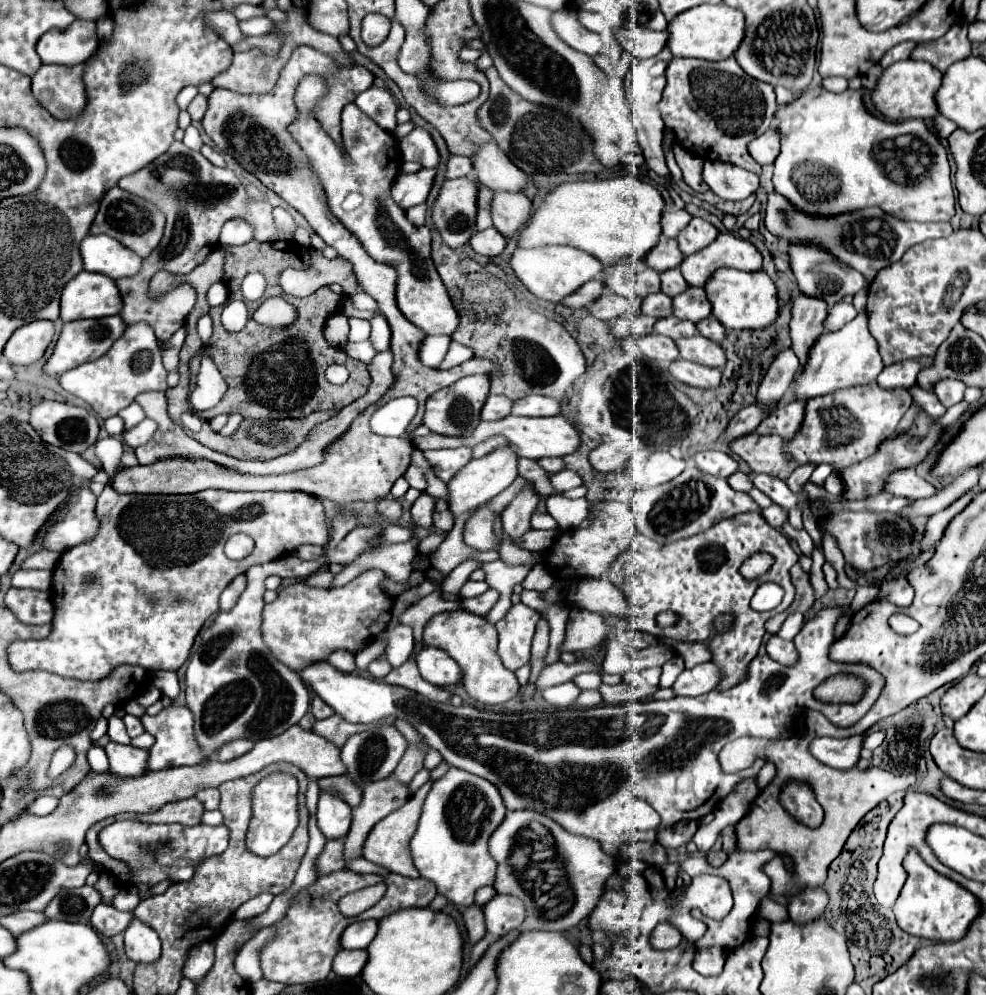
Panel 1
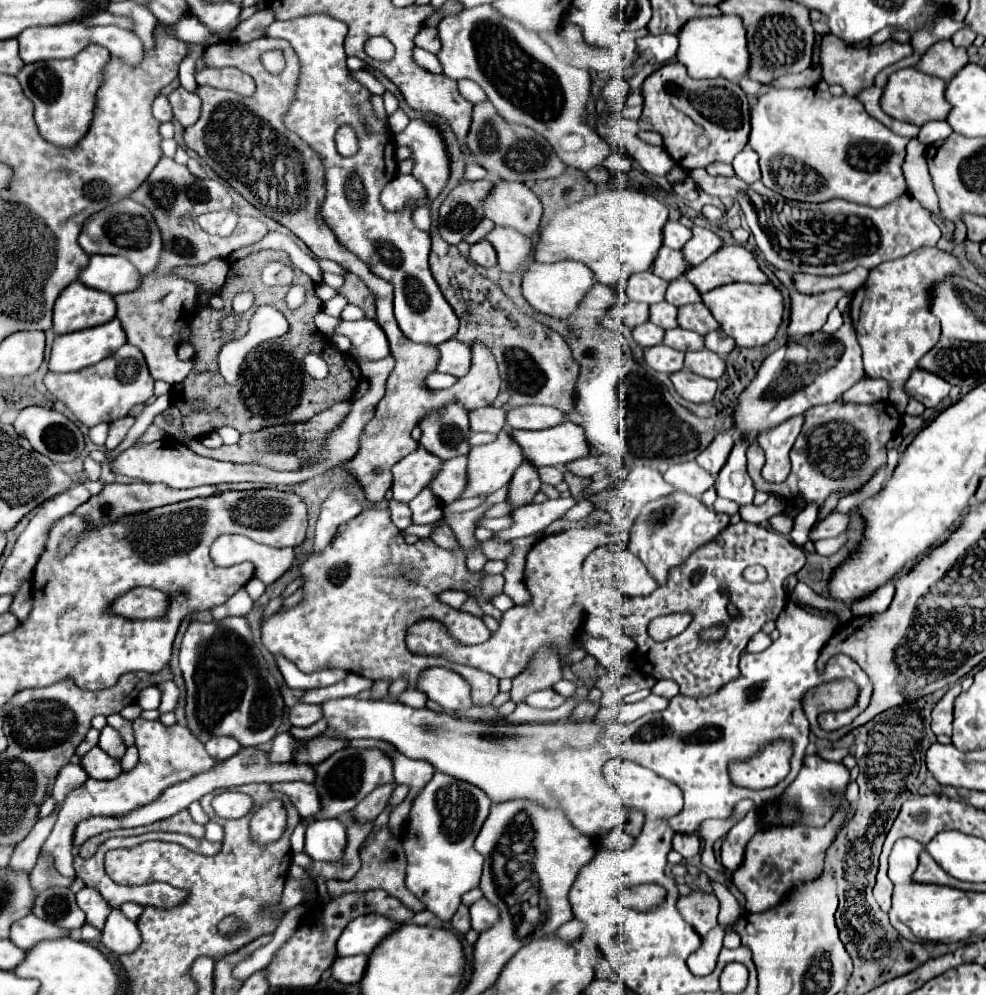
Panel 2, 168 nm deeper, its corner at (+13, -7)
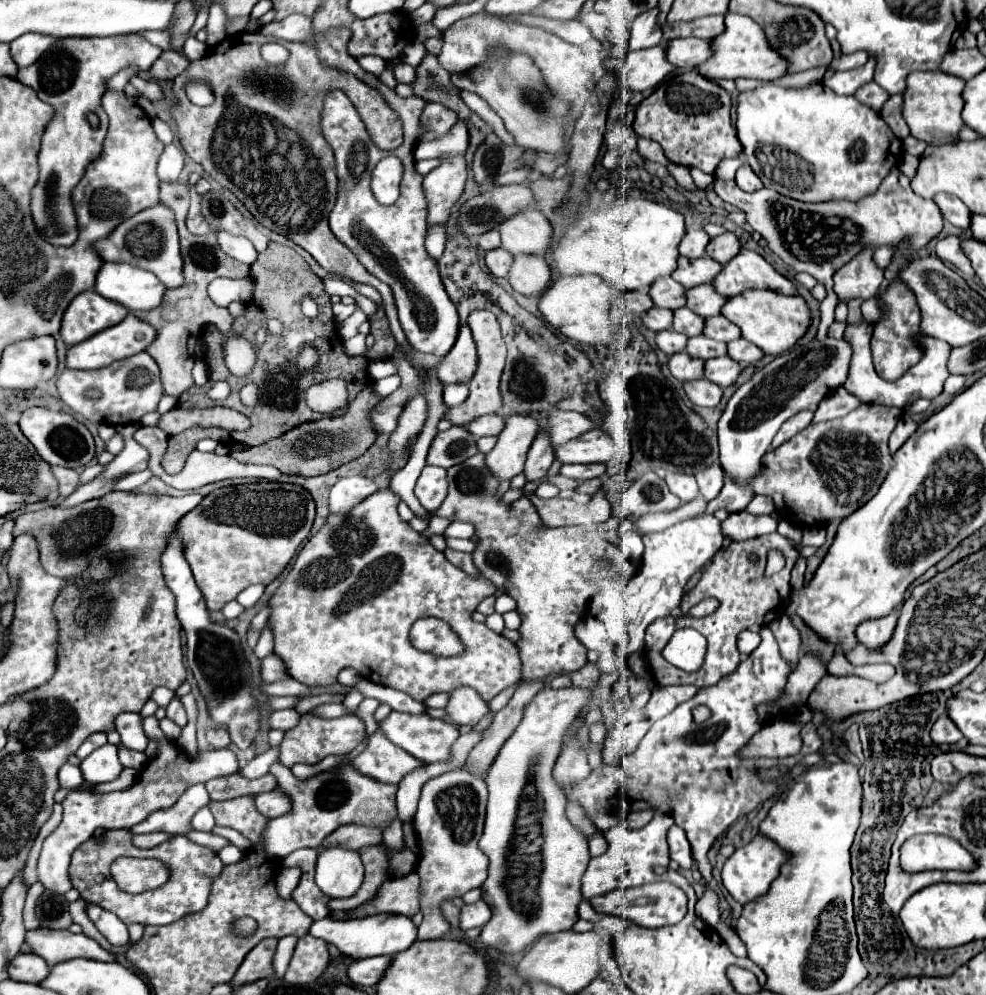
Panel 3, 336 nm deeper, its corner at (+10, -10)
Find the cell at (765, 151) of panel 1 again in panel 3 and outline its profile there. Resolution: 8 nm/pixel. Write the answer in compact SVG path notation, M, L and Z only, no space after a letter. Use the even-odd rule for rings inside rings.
M745 163L743 167L737 169L737 177L735 177L735 181L737 181L737 185L739 185L743 191L757 191L757 189L763 187L761 179L753 173L753 169L751 169L747 163Z

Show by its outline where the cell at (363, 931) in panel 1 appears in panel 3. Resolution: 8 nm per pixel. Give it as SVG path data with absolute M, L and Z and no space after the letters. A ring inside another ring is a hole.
M381 913L363 919L347 919L347 921L325 917L312 923L309 934L337 945L337 949L351 959L363 959L363 957L377 957L377 955L395 955L399 951L405 951L417 939L417 927L405 915Z

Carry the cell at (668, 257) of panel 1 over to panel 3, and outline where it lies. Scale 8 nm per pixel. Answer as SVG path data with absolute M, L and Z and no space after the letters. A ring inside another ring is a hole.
M679 257L677 269L673 271L671 277L677 283L681 283L685 289L691 289L701 283L709 283L719 271L721 271L721 265L709 257L701 257L695 261L687 257Z

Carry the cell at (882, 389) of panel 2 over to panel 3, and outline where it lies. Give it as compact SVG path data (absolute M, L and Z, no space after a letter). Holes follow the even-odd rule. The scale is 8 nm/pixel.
M845 387L833 389L833 393L829 393L829 397L825 397L825 401L821 401L821 405L817 407L813 423L845 417L847 413L851 413L859 405L861 405L861 401L855 395L851 395Z

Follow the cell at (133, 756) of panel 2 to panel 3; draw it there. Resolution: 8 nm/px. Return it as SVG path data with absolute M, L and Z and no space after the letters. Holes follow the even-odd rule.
M123 769L121 771L121 775L115 779L115 781L111 781L111 783L101 783L101 785L97 785L97 791L113 791L113 789L125 789L125 787L129 787L129 785L133 785L133 781L137 779L137 775L139 775L139 771L137 769Z

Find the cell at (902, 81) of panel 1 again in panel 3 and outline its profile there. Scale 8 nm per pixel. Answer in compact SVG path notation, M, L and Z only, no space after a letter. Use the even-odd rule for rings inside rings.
M913 71L907 77L907 89L903 91L903 119L907 121L911 135L923 141L929 141L933 145L949 143L957 139L959 129L963 127L961 121L961 109L963 109L963 99L961 99L961 89L965 87L965 81L953 75L945 75L941 71Z

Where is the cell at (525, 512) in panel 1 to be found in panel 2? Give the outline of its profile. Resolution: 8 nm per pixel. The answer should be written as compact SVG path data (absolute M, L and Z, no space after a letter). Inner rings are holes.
M522 462L518 470L514 472L514 478L510 480L510 496L508 500L514 504L514 508L520 508L524 504L530 504L536 492L540 490L540 478L538 468L530 466L530 462Z

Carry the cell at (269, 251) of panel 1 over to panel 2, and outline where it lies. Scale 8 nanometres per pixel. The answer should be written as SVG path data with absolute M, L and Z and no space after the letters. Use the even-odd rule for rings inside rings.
M264 250L258 254L250 254L244 260L232 262L230 272L226 276L226 284L222 288L222 298L226 300L226 308L224 312L230 314L232 312L232 298L236 296L236 292L252 292L254 294L254 306L264 306L270 304L276 310L280 310L290 324L290 330L286 332L286 336L280 336L276 340L270 340L262 346L258 346L256 350L252 350L244 362L244 370L242 376L238 380L236 386L230 386L224 382L222 374L218 372L218 352L222 348L224 342L228 340L236 340L242 338L248 332L248 320L252 318L254 310L244 312L244 316L236 316L238 328L230 334L222 332L218 328L218 322L222 320L222 316L196 316L190 324L192 328L192 336L190 342L196 348L196 360L194 360L194 368L190 372L190 376L176 384L172 388L172 404L176 404L182 412L182 430L188 438L200 438L220 426L232 426L238 432L256 432L268 426L276 426L276 424L296 424L296 422L306 422L310 420L314 414L342 402L342 400L352 400L358 382L362 380L360 368L356 364L356 360L350 354L344 354L340 350L334 348L334 344L324 338L324 334L318 332L318 328L314 326L314 316L322 310L322 300L316 296L316 284L312 282L310 276L306 276L300 268L294 268L294 282L292 284L302 284L308 290L306 302L298 308L298 310L288 310L286 306L286 292L290 290L290 286L264 286L262 284L262 268L266 262L270 260L282 260L286 264L292 266L290 258L286 252L280 250ZM306 354L320 354L328 364L330 364L330 374L326 380L314 380L306 370L304 370L304 356ZM194 400L202 400L202 406L198 410L192 408Z

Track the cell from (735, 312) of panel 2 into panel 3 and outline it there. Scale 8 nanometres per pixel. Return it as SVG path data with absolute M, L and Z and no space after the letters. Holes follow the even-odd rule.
M749 289L735 297L727 297L725 305L721 307L721 315L735 323L741 329L741 337L757 345L765 355L781 355L789 351L805 335L811 323L809 309L803 297L759 289Z

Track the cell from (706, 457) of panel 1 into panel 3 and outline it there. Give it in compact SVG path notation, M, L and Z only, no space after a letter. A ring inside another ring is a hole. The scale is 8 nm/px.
M667 473L665 481L667 481L667 485L669 485L669 491L675 493L683 503L693 501L693 499L699 495L697 481L695 481L693 475L685 475L685 473Z

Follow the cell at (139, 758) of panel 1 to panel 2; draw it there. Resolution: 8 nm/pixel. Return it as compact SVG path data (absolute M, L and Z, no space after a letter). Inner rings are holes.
M94 746L82 760L80 764L84 766L86 774L90 778L96 778L96 780L112 780L116 778L122 768L120 768L120 762L110 758L100 746Z

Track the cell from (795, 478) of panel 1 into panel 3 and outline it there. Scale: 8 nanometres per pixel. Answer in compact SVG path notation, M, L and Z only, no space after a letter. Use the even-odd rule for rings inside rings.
M741 511L731 513L729 519L721 523L721 529L723 535L729 535L733 541L741 541L777 531L777 519L771 515L751 515L747 511Z

